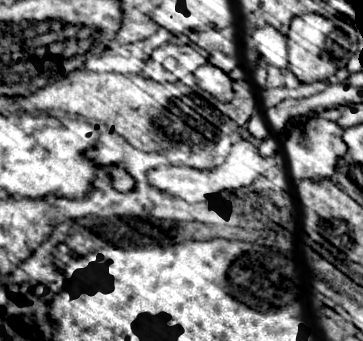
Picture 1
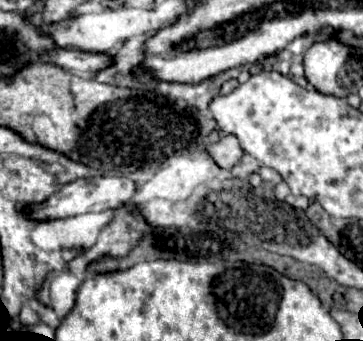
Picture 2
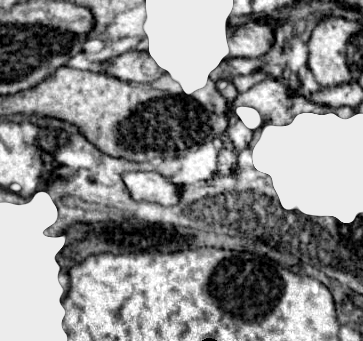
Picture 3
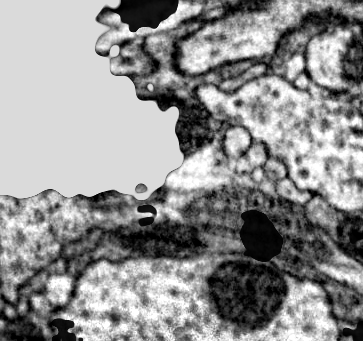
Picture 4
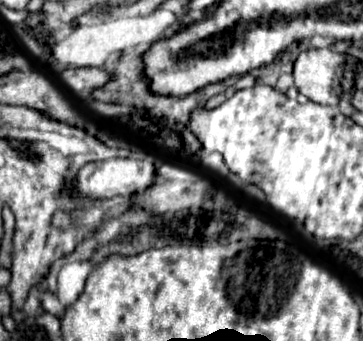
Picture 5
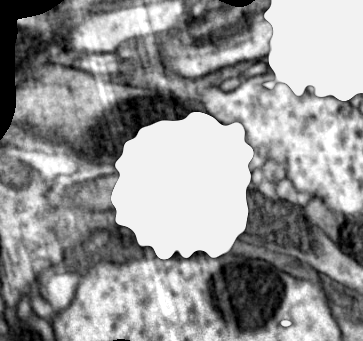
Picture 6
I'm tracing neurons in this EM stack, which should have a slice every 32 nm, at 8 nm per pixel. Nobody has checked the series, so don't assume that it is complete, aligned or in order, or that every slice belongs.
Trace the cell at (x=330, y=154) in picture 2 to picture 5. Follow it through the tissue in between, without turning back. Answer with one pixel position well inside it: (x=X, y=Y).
(x=313, y=162)

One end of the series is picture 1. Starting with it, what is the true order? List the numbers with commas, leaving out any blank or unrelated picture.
1, 3, 4, 6, 5, 2

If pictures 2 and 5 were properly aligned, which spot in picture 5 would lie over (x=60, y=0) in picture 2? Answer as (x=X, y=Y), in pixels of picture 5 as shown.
(x=50, y=12)

